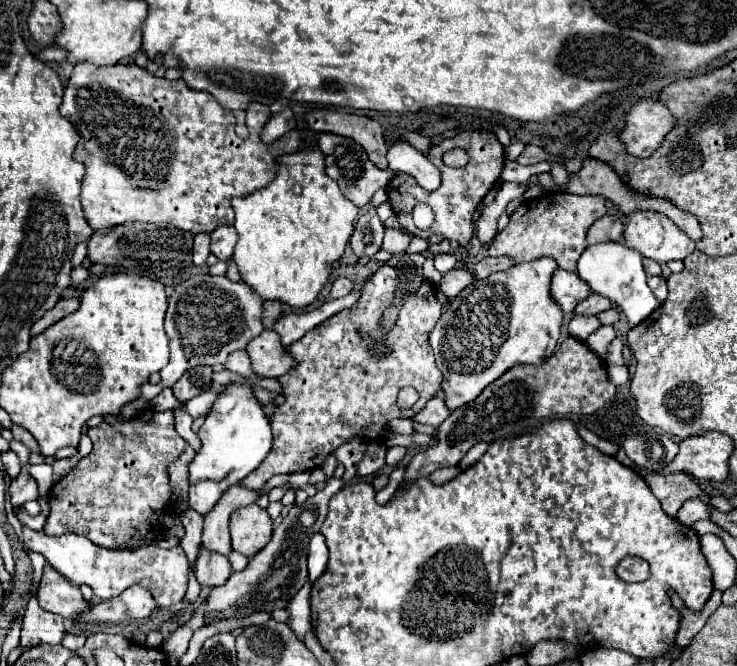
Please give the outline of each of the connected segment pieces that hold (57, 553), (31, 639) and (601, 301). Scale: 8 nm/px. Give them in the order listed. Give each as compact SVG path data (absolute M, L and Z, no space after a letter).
M24 526L24 544L32 552L40 552L46 562L56 568L62 576L66 576L72 584L82 586L88 584L94 590L94 596L100 600L110 600L120 596L128 586L140 584L152 592L152 598L156 598L158 608L168 608L176 602L180 602L188 588L188 556L180 546L176 548L158 548L158 546L140 546L134 550L110 550L102 548L98 544L92 544L92 540L76 534L64 534L64 536L48 536L44 532L30 530Z
M32 594L30 602L26 606L26 612L24 612L20 646L34 646L34 644L40 644L40 642L60 644L64 636L66 636L64 618L42 610L36 596Z
M592 292L584 302L580 302L580 304L576 306L574 312L576 312L576 314L590 314L590 316L594 316L594 314L606 310L606 308L612 308L612 302L610 302L608 298L600 298L600 296L596 296L596 294Z

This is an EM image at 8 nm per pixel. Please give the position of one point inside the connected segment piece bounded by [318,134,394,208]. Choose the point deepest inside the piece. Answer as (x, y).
(347, 163)

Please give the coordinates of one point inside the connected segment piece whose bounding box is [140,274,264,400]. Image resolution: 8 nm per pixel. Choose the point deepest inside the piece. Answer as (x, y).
(208, 317)

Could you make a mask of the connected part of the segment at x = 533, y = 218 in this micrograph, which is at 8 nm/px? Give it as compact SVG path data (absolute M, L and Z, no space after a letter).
M548 192L536 200L524 200L514 214L510 214L510 224L496 234L496 238L488 244L488 256L508 256L516 262L530 262L542 256L550 256L558 262L560 268L576 272L576 264L580 254L586 250L588 228L606 214L606 200L602 196L576 196L568 192Z

